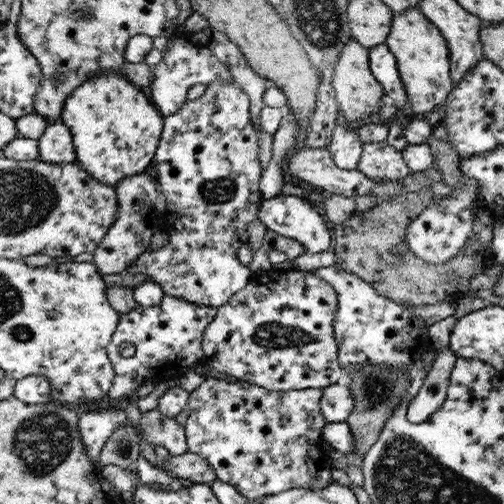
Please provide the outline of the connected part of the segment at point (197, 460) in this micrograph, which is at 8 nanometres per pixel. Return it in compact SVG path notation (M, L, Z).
M185 452L181 455L173 455L162 460L167 474L172 477L179 477L194 483L212 484L217 480L215 473L204 457L193 452Z

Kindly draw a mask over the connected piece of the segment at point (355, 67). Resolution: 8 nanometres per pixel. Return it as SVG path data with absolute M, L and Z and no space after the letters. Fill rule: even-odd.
M356 40L347 43L334 68L331 82L336 90L340 110L342 110L344 126L346 123L356 124L356 122L364 123L364 120L376 120L375 117L383 105L382 98L385 96L385 89L373 75L373 70L369 68L368 47Z

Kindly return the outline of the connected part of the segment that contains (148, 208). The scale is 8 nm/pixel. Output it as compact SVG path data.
M146 173L130 175L114 187L118 202L117 222L110 228L100 246L93 250L92 264L97 266L103 275L125 272L149 248L152 234L154 234L154 222L158 216L155 207L158 196L157 186L154 179Z

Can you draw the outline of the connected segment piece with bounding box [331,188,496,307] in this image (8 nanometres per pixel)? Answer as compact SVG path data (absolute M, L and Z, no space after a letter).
M420 189L396 195L392 199L378 200L376 205L368 211L354 212L343 222L331 226L332 250L336 255L336 262L345 272L353 273L369 282L382 296L396 301L399 305L407 304L422 306L424 304L442 303L470 290L471 278L484 273L496 264L494 256L486 250L476 234L474 238L466 240L462 252L458 252L452 260L443 264L430 265L418 258L406 244L406 227L418 213L426 210L428 205L438 201L430 189Z

